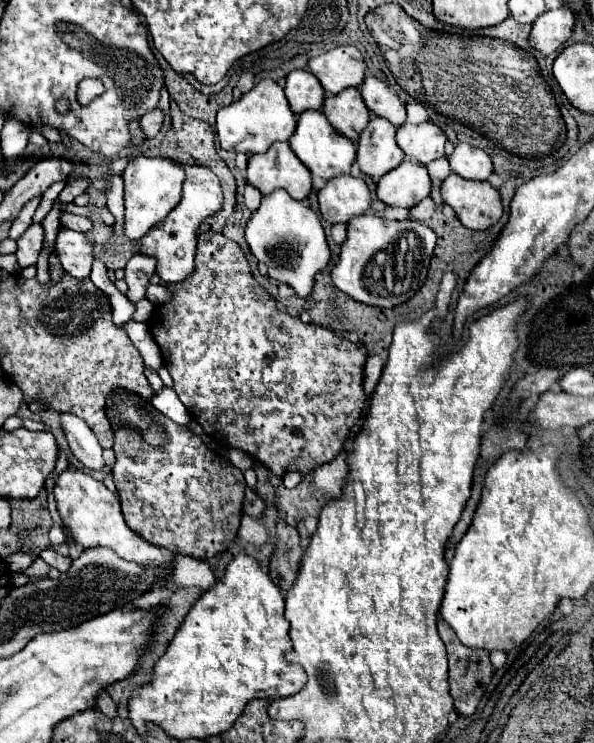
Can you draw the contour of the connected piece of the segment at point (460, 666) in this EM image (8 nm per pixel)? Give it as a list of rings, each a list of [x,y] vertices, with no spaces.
[[[438,619],[438,633],[448,649],[448,661],[450,661],[450,695],[454,697],[454,707],[460,715],[472,715],[486,691],[486,687],[490,685],[492,679],[492,663],[488,659],[488,653],[482,649],[470,649],[464,647],[456,633],[448,627],[448,623],[444,619]]]

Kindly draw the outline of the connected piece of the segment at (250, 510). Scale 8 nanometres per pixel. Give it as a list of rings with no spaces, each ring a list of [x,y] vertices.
[[[246,489],[244,513],[246,513],[246,515],[262,515],[264,509],[266,509],[266,503],[264,503],[252,489]]]

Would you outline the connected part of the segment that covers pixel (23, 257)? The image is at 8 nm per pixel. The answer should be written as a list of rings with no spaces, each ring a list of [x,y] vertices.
[[[30,225],[28,231],[16,243],[18,243],[18,249],[16,249],[18,265],[22,269],[30,267],[30,265],[36,265],[38,255],[42,251],[42,243],[44,243],[44,229],[42,229],[42,225]]]

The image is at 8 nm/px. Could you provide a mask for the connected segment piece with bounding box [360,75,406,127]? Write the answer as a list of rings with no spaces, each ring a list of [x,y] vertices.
[[[366,75],[364,83],[360,87],[360,93],[362,93],[366,107],[374,115],[390,121],[394,127],[400,127],[406,123],[404,103],[398,99],[398,95],[394,91],[388,89],[388,85],[378,81],[374,75]]]

